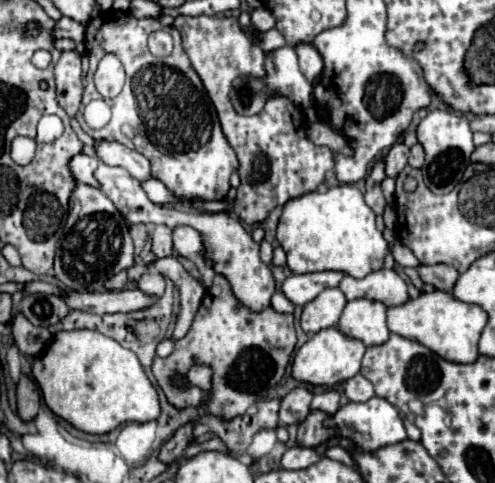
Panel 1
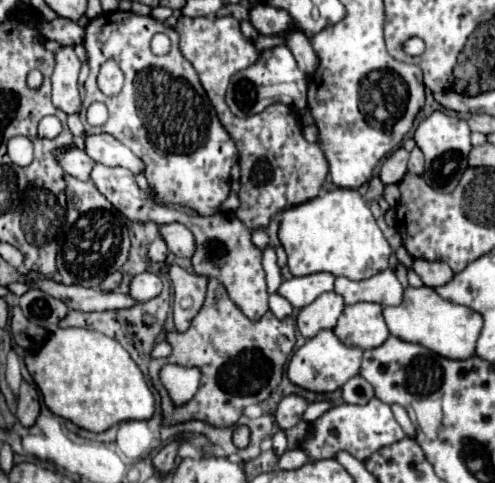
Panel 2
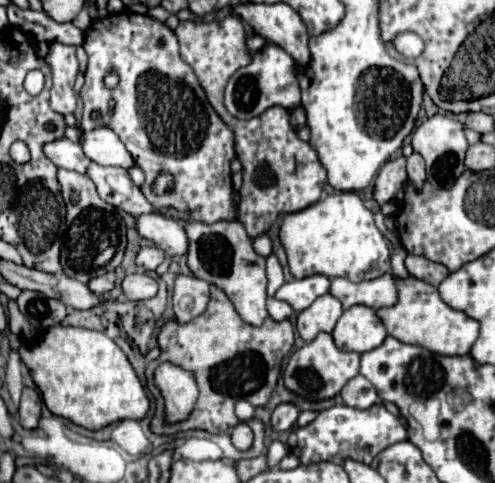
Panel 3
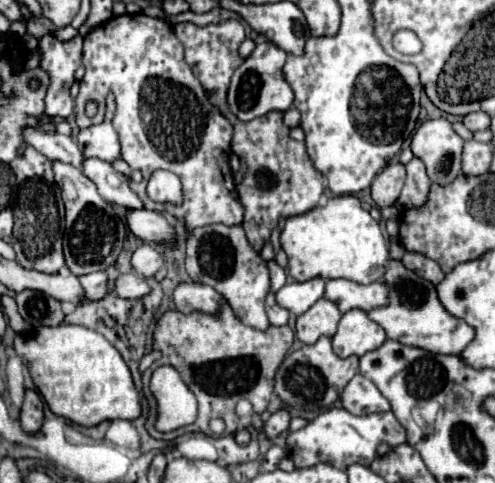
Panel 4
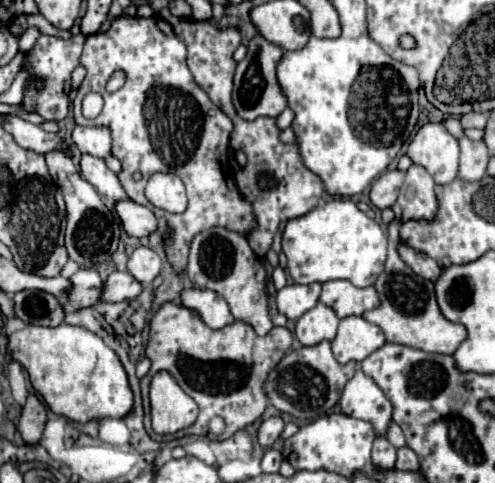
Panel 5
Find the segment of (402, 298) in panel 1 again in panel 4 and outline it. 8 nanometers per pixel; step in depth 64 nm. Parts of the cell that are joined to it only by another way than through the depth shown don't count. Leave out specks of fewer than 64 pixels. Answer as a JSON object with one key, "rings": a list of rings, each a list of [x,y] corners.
{"rings":[[[328,280],[326,294],[328,300],[336,302],[340,312],[348,312],[352,308],[362,308],[366,312],[388,304],[388,286],[384,282],[372,284],[356,284],[352,280]]]}

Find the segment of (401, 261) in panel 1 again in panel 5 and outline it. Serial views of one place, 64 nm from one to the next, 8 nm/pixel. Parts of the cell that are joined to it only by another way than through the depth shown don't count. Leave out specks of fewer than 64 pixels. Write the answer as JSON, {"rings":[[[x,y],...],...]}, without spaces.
{"rings":[[[330,200],[312,212],[286,222],[282,234],[282,250],[288,258],[288,274],[296,284],[312,284],[326,280],[350,280],[354,286],[366,288],[384,272],[388,240],[382,228],[368,218],[352,200]]]}

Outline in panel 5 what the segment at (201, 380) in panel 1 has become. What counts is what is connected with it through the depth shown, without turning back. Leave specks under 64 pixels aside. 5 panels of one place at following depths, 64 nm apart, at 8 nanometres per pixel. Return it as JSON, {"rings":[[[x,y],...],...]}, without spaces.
{"rings":[[[158,372],[150,382],[152,428],[158,434],[174,434],[190,426],[198,416],[198,404],[176,384],[170,372]]]}

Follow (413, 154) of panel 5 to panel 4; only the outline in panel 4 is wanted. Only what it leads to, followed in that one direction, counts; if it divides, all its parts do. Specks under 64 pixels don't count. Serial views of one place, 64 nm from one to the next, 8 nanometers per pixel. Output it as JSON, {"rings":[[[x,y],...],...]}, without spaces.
{"rings":[[[446,118],[422,122],[412,136],[410,148],[426,164],[428,178],[434,184],[444,186],[460,176],[464,140]]]}

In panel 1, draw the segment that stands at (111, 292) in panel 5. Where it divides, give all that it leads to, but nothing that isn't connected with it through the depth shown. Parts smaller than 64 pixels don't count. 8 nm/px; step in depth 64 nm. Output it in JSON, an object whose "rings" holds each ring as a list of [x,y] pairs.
{"rings":[[[150,272],[150,274],[144,274],[138,282],[138,288],[146,294],[156,294],[156,296],[162,296],[164,294],[164,288],[166,288],[166,278],[158,272]]]}

